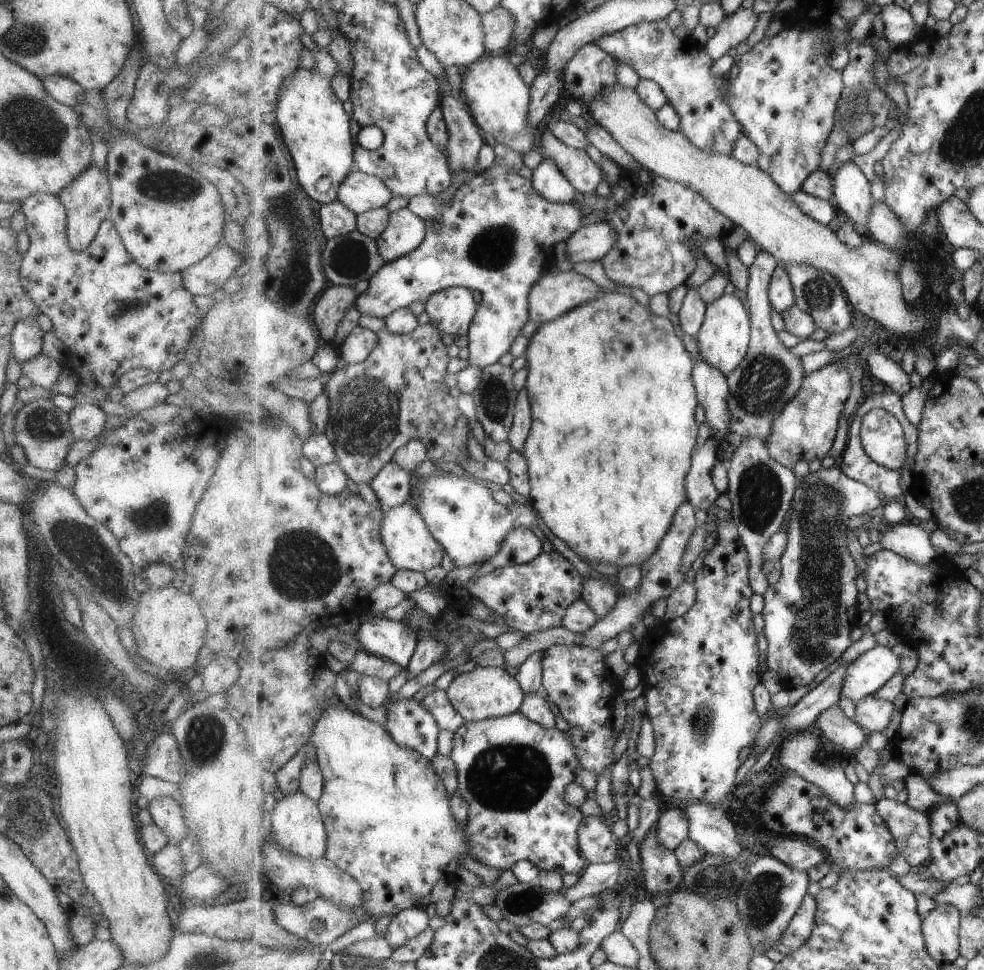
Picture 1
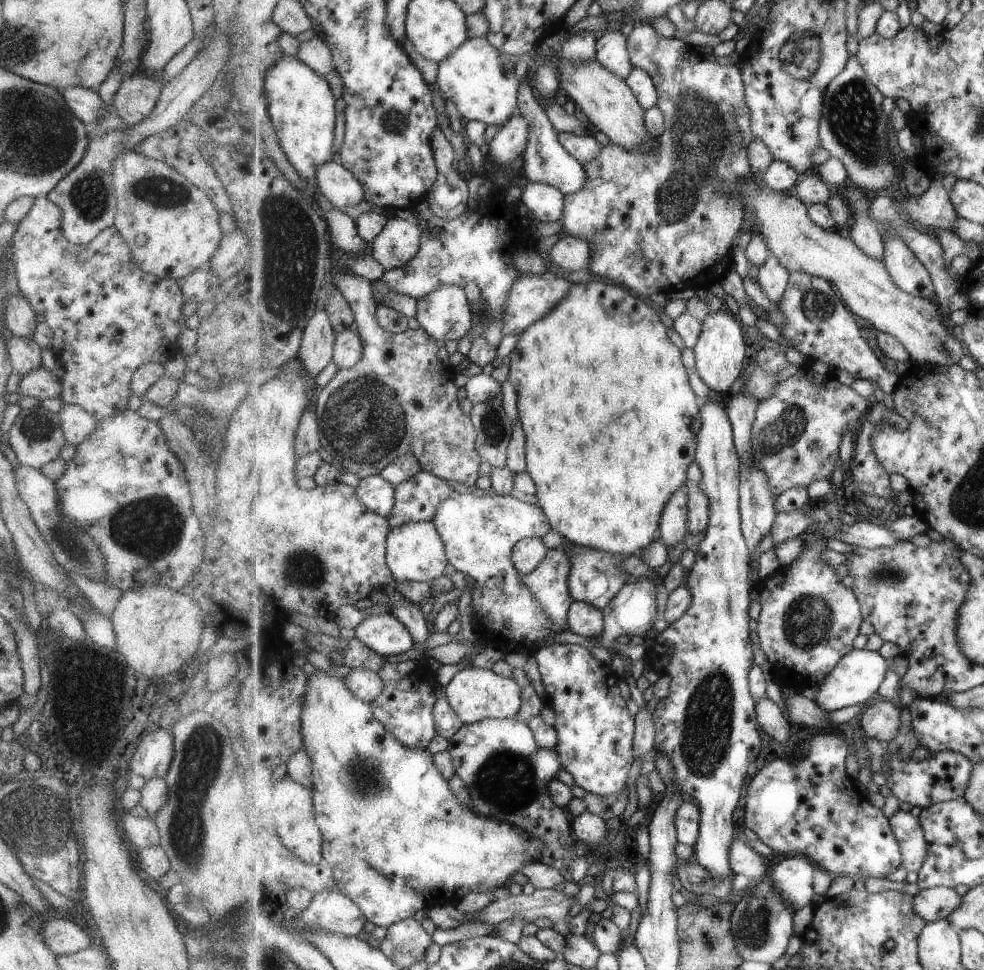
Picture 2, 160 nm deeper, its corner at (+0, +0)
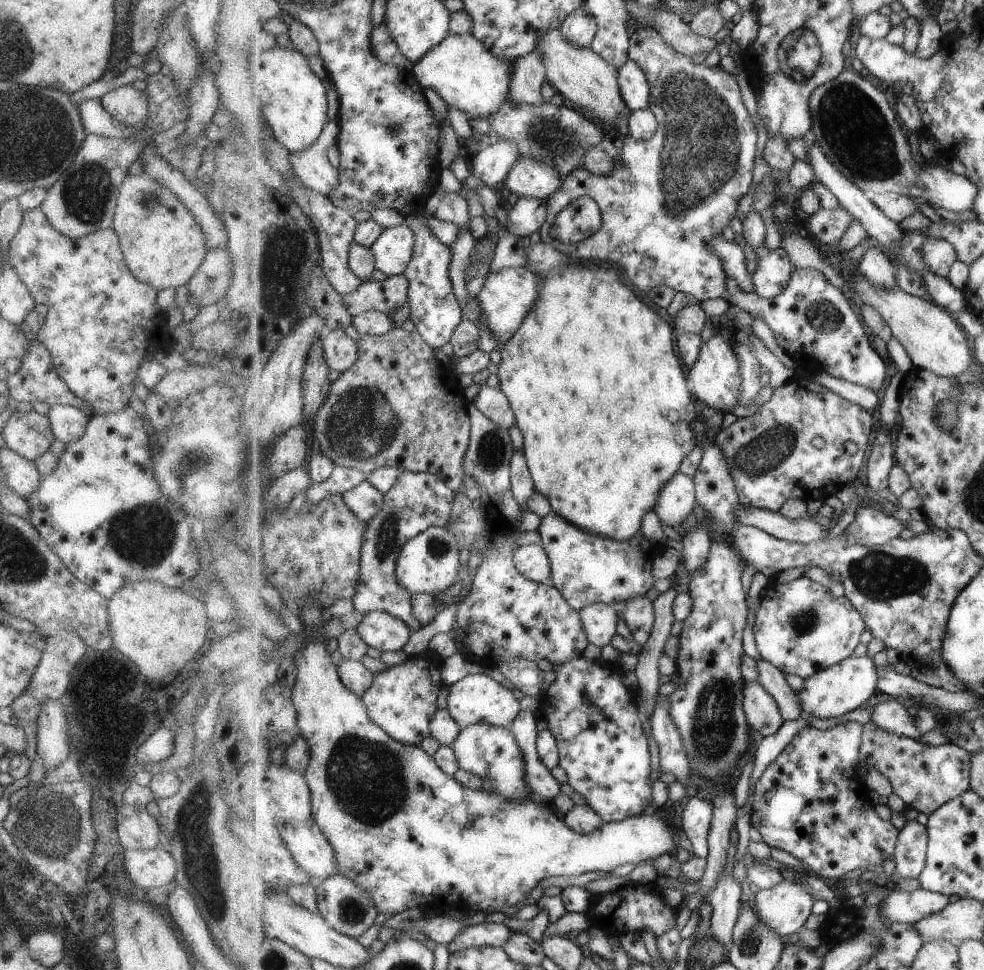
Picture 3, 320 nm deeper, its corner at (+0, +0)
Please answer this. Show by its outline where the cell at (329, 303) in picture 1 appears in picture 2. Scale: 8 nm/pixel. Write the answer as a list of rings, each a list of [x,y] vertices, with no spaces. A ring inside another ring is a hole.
[[[325,308],[317,311],[308,322],[299,352],[308,379],[313,379],[323,368],[327,368],[331,358],[334,358],[336,333]]]

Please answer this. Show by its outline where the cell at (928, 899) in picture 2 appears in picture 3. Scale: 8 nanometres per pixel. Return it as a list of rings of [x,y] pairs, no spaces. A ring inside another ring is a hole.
[[[893,888],[881,902],[883,920],[891,923],[916,922],[942,911],[951,900],[950,896],[932,893],[923,888],[911,892]]]

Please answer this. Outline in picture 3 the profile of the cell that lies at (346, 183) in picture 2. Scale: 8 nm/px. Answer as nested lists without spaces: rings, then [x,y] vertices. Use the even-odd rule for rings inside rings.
[[[338,118],[330,120],[322,135],[302,151],[291,152],[294,173],[310,189],[329,195],[340,185],[340,169],[329,162],[329,148],[338,141],[340,126]]]

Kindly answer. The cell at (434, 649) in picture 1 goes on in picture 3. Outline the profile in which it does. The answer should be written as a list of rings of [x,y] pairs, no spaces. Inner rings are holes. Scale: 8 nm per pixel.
[[[402,469],[395,486],[384,494],[381,510],[368,522],[365,542],[362,544],[362,575],[358,591],[352,598],[358,612],[365,616],[371,611],[382,610],[406,620],[413,632],[423,627],[414,615],[414,594],[399,580],[397,561],[408,540],[429,527],[448,526],[455,493],[446,481],[433,473]]]

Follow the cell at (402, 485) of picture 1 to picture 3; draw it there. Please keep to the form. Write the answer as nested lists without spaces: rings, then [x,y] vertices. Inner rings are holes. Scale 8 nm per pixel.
[[[368,480],[347,491],[342,497],[366,523],[381,510],[384,503],[384,494]]]

